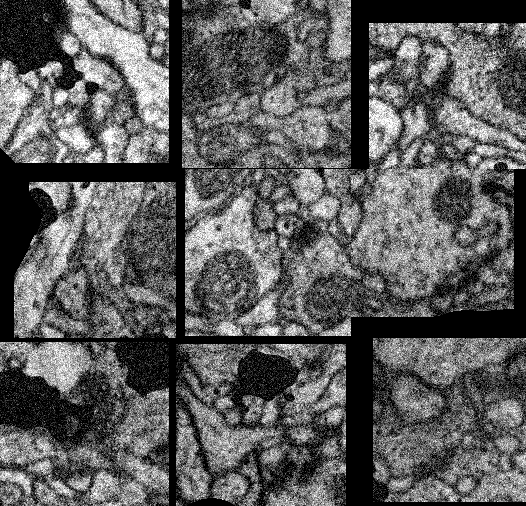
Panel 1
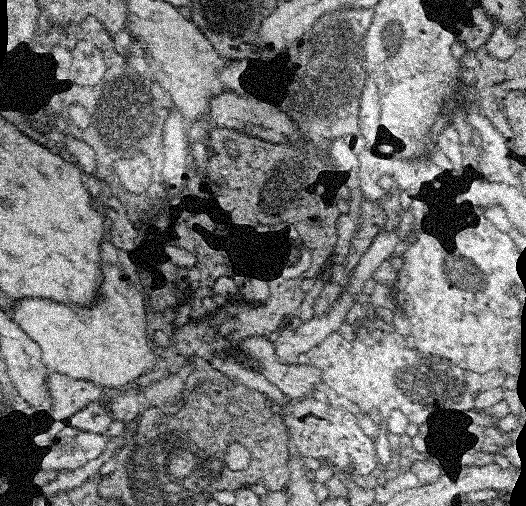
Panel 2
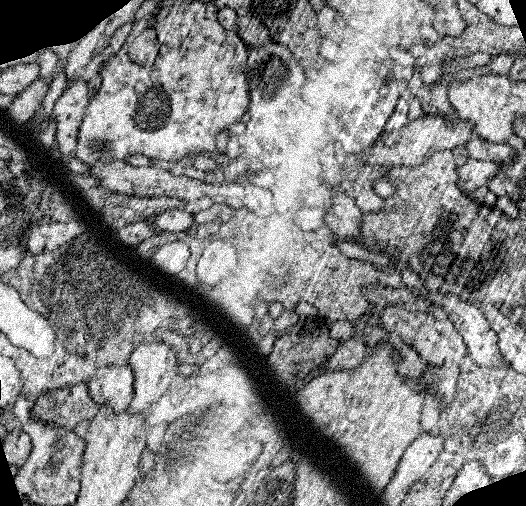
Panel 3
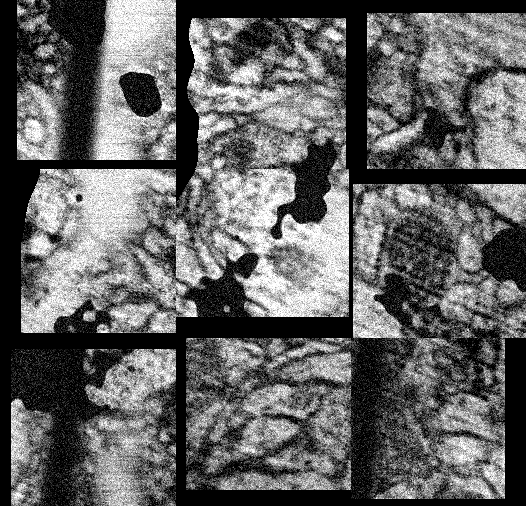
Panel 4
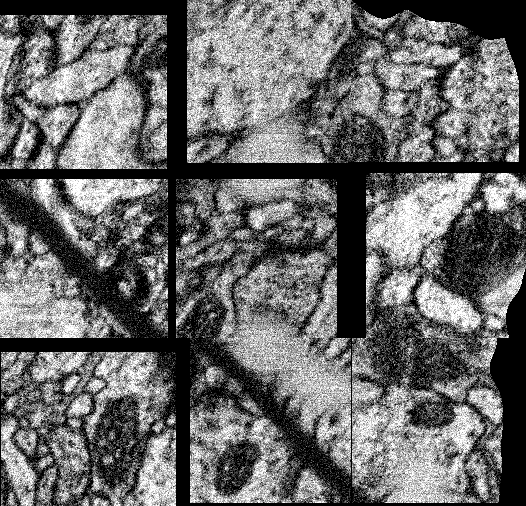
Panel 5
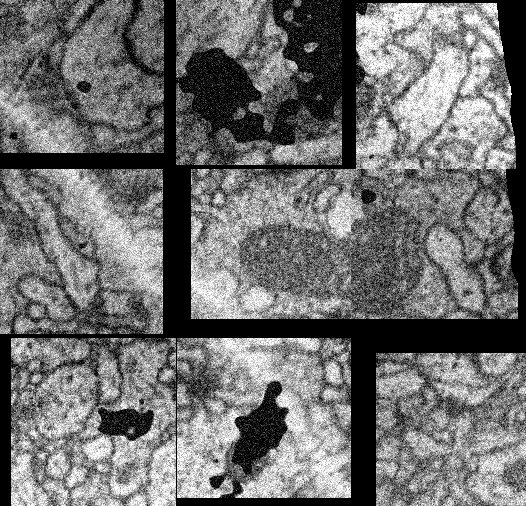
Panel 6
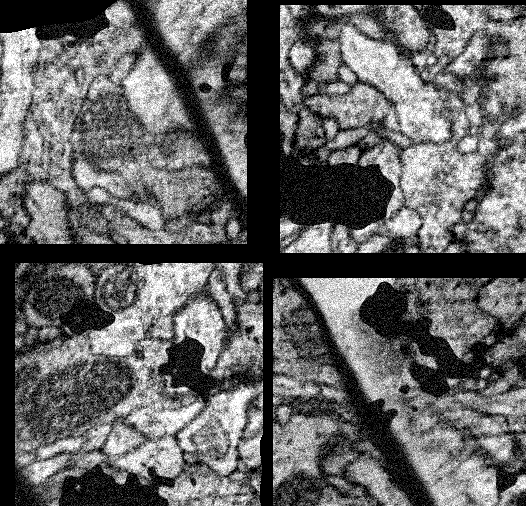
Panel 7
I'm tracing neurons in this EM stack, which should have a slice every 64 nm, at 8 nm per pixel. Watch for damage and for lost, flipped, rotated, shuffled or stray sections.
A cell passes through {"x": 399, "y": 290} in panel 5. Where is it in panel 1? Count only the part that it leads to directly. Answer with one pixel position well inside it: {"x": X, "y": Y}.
{"x": 307, "y": 130}

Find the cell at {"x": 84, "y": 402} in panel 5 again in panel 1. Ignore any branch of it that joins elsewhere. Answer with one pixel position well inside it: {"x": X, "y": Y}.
{"x": 327, "y": 209}

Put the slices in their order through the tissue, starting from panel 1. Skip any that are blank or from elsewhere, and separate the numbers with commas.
1, 7, 6, 3, 4, 2, 5

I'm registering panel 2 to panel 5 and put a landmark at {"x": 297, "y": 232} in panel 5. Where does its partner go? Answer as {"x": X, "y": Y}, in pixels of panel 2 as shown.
{"x": 198, "y": 160}

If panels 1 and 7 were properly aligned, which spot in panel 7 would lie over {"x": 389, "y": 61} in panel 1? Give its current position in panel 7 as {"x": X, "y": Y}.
{"x": 458, "y": 45}

